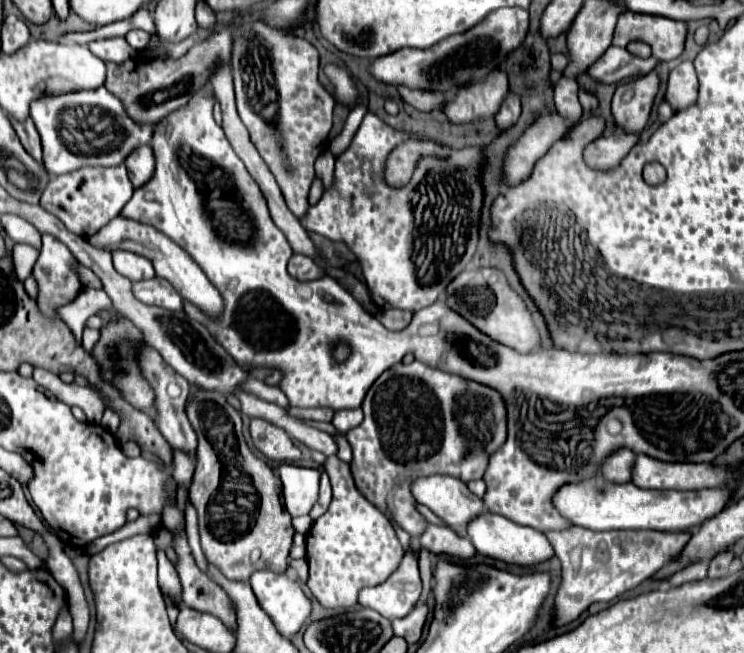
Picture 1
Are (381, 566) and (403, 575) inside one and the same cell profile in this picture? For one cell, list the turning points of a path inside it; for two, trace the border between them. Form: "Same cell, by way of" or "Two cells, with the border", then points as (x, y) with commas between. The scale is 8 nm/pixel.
Two cells, with the border (358, 606), (358, 592), (365, 587), (374, 587), (385, 582), (398, 567), (405, 553)

